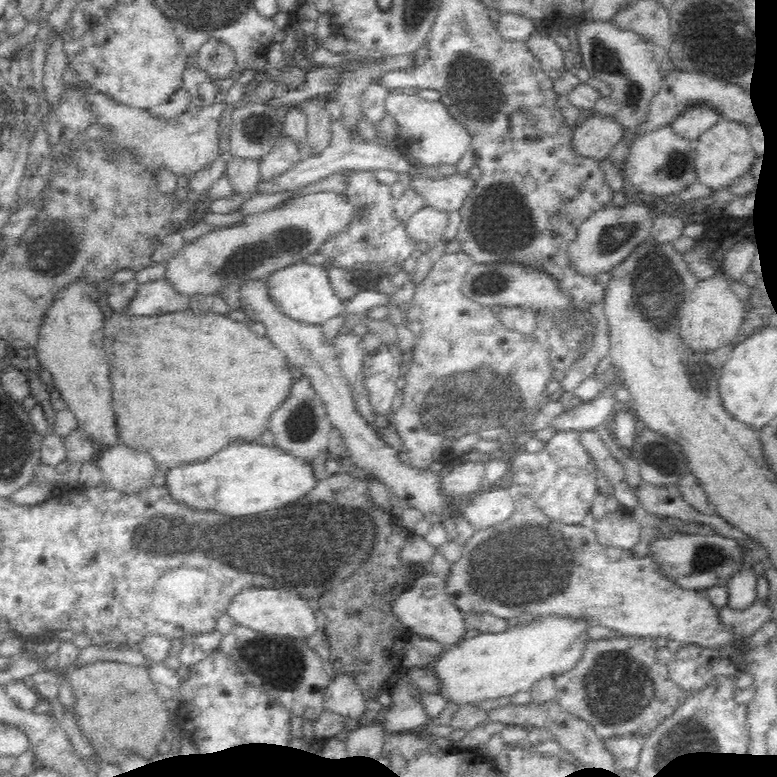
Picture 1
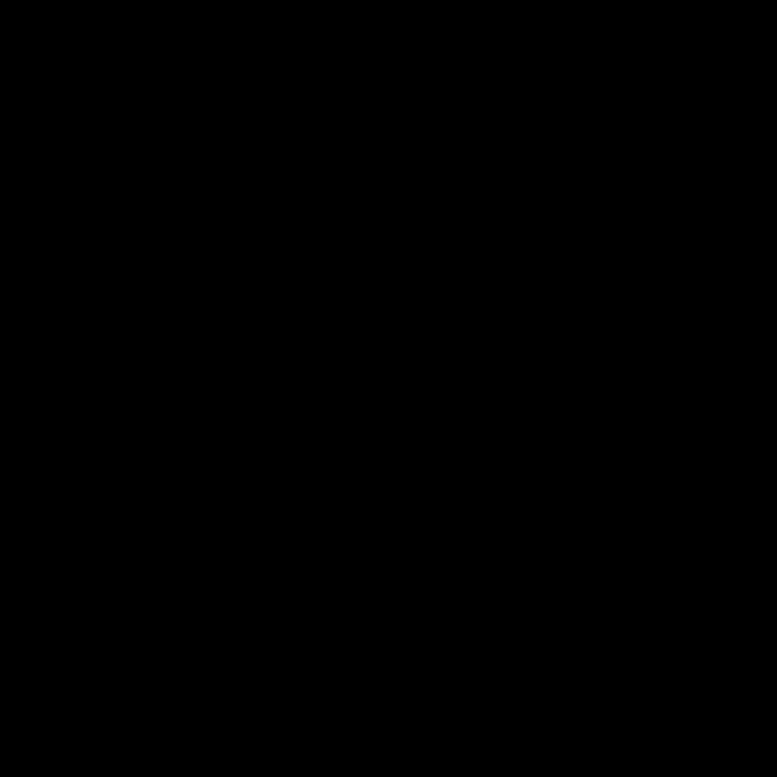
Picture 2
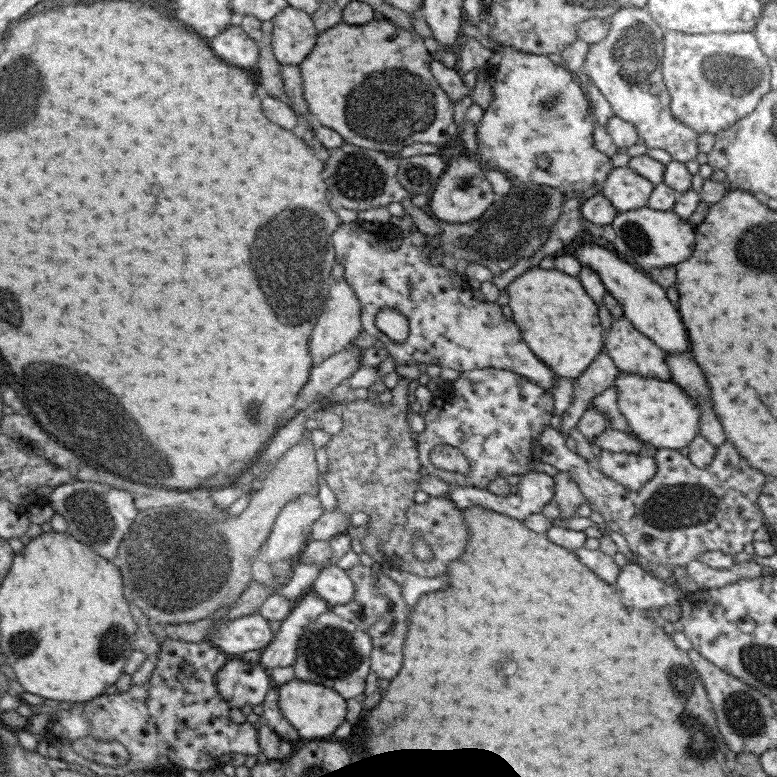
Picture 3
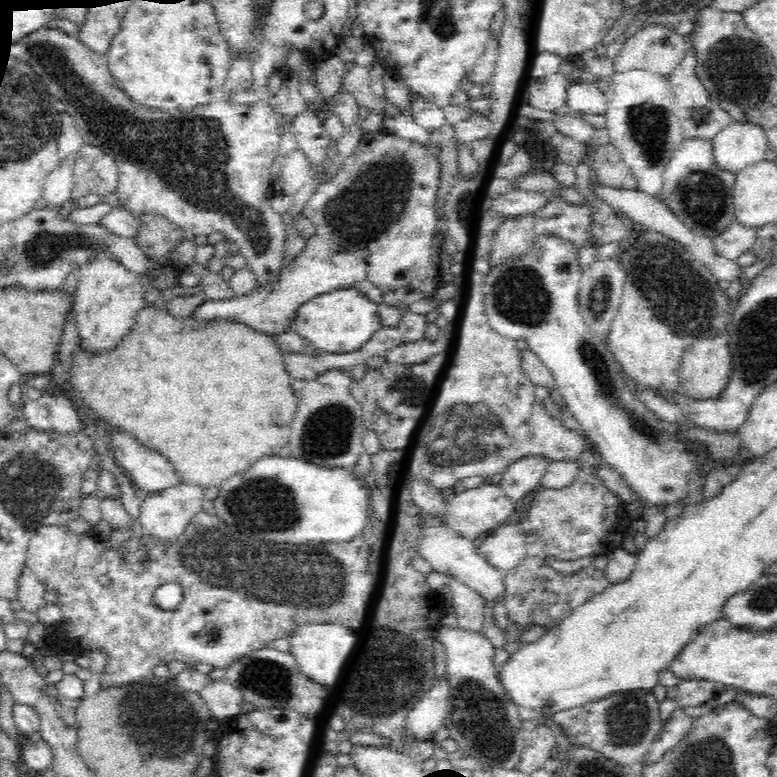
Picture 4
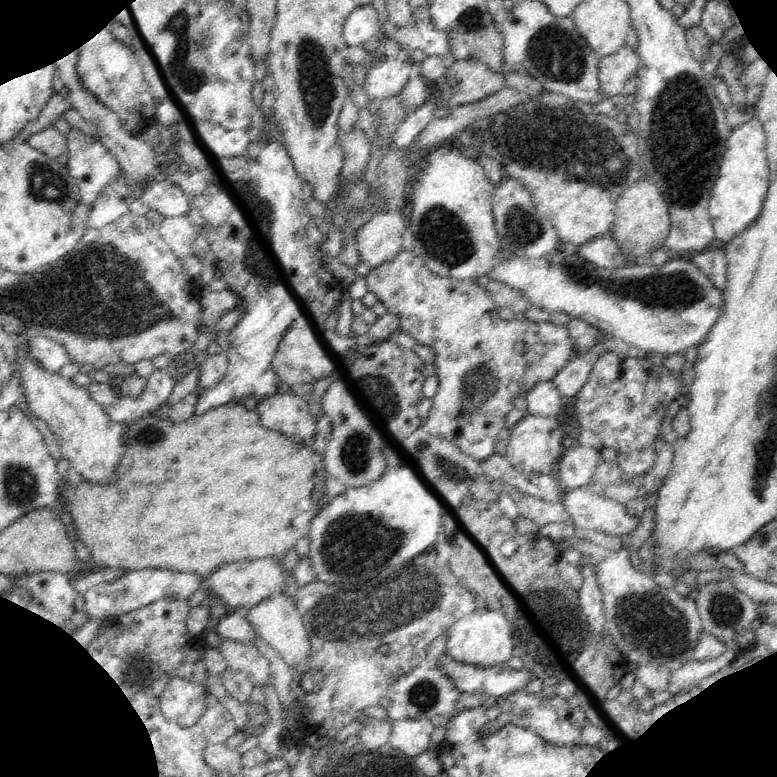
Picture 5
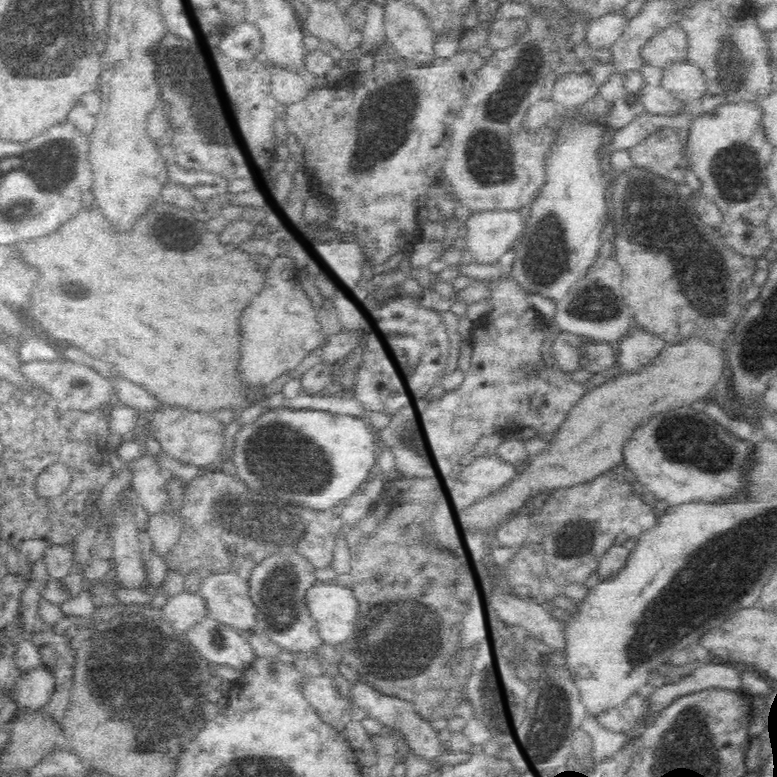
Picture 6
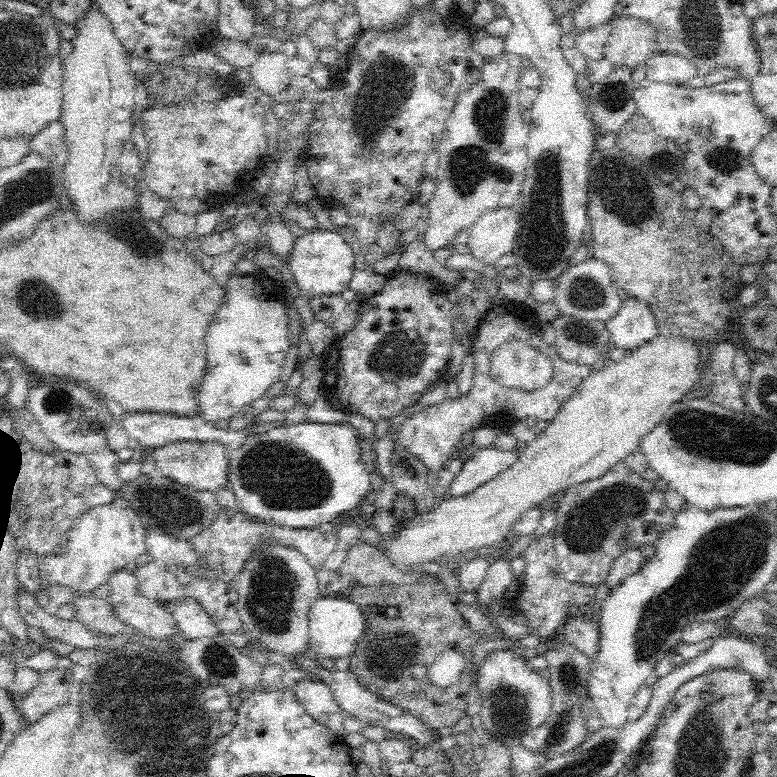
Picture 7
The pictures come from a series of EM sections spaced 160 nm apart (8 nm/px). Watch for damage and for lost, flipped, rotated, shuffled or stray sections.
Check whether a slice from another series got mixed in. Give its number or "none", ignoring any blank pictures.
3

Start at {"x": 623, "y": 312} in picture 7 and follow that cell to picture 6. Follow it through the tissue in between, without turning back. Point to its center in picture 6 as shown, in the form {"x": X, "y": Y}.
{"x": 639, "y": 346}

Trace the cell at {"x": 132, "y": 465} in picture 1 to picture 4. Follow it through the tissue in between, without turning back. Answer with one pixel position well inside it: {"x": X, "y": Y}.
{"x": 165, "y": 516}

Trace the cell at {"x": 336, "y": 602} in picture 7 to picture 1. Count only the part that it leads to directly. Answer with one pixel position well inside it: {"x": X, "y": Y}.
{"x": 277, "y": 612}

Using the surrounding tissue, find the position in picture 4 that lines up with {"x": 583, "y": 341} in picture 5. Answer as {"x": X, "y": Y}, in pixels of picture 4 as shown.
{"x": 579, "y": 449}

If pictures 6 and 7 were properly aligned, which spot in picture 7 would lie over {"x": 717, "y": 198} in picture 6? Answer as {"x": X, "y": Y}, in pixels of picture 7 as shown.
{"x": 702, "y": 186}

